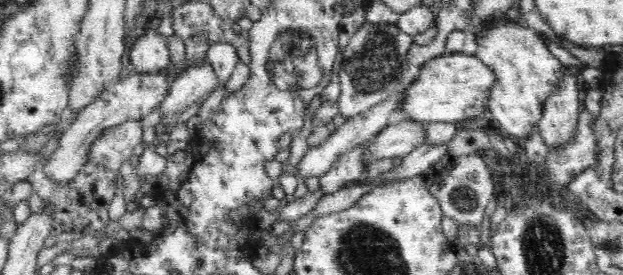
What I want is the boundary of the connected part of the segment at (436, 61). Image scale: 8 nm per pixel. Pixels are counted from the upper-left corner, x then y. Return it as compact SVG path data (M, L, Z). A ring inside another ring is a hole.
M451 54L435 57L420 67L401 111L420 123L459 123L463 120L491 115L491 87L499 81L495 70L475 55Z

